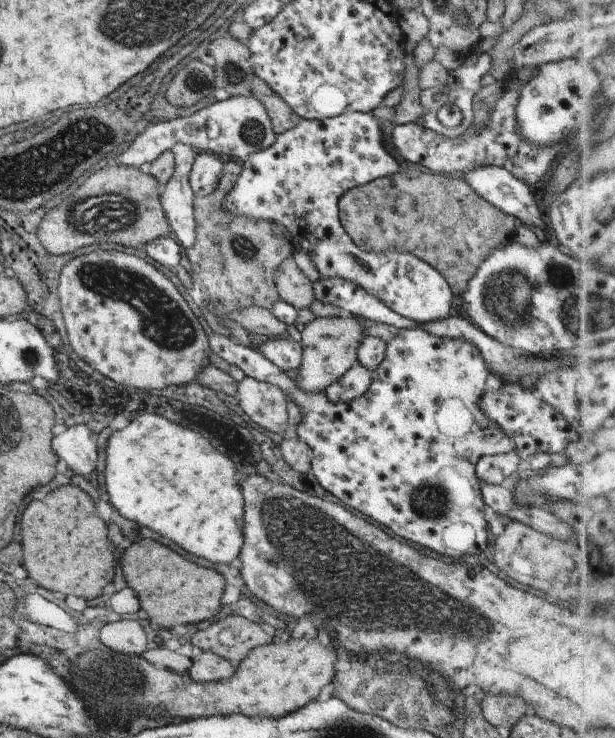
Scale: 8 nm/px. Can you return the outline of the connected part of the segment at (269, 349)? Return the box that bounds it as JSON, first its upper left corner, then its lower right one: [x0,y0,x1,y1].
[256,337,303,373]

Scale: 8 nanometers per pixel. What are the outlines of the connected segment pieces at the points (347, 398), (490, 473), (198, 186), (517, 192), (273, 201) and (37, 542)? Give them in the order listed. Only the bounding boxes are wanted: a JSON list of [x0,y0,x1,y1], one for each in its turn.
[[326,362,371,403],[475,450,524,485],[189,153,226,196],[463,166,544,230],[221,112,454,323],[22,486,116,600]]

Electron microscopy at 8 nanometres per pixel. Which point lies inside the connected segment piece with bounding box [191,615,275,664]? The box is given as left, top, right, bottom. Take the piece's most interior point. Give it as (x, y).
(233, 638)

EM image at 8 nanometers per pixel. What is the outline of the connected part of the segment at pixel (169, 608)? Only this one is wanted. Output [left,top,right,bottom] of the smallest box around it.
[122,540,227,628]

